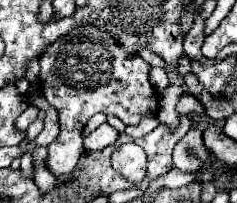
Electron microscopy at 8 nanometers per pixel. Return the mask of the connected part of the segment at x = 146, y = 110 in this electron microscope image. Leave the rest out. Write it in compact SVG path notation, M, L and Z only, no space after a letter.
M77 28L59 38L51 50L41 54L39 66L41 94L53 108L57 108L61 126L55 142L49 144L47 166L53 174L75 170L75 164L85 150L81 130L93 114L113 114L133 126L145 116L157 116L159 96L147 78L151 66L141 56L123 52L115 40L99 28Z

